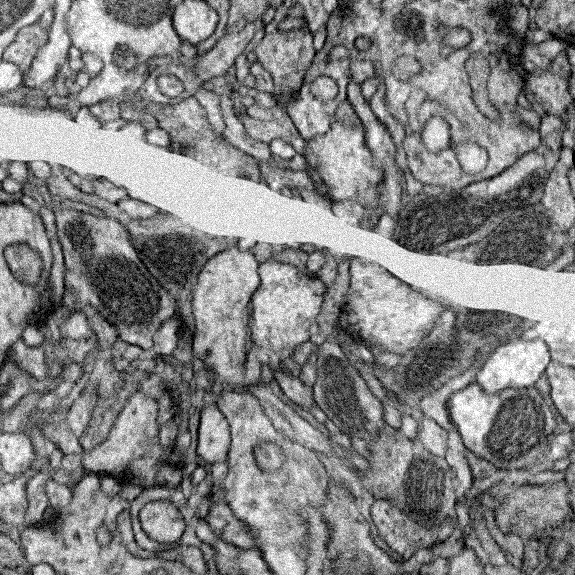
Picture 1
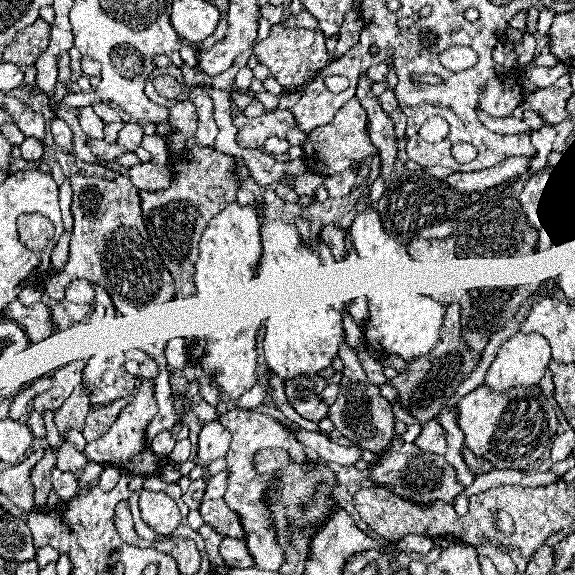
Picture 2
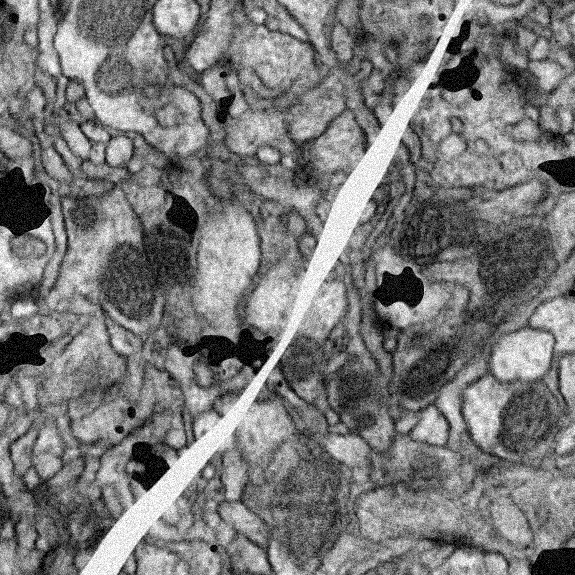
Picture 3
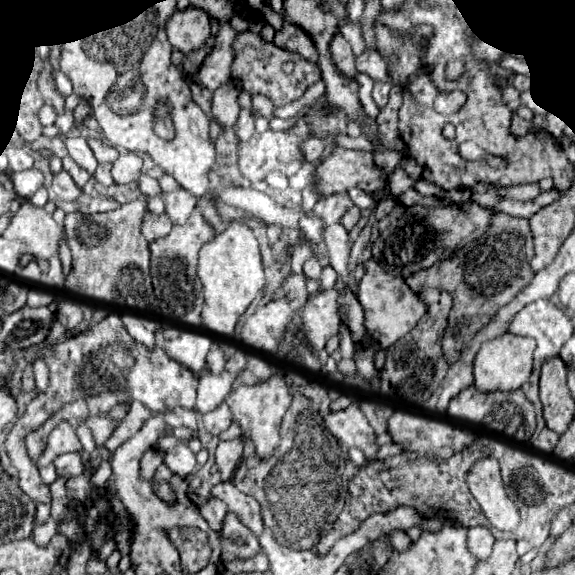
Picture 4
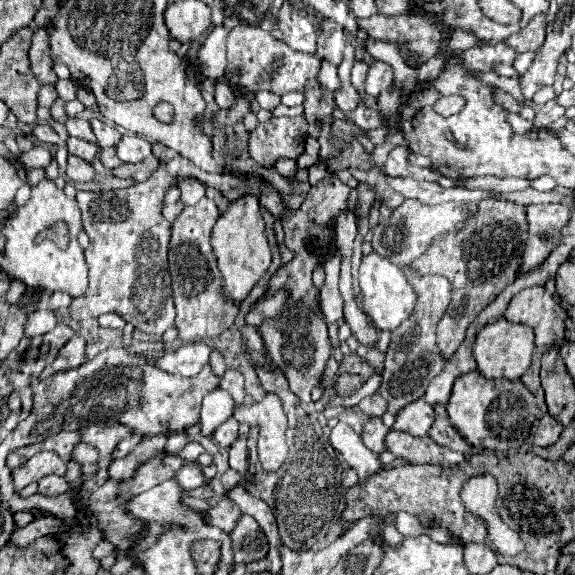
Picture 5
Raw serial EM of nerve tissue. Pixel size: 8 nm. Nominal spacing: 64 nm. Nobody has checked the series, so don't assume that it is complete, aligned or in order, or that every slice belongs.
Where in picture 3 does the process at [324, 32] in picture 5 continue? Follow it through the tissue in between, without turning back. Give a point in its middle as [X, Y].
[344, 42]

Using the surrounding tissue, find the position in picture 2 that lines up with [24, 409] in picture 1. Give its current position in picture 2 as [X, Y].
[23, 394]

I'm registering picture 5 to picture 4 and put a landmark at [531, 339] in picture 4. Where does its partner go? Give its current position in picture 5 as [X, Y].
[530, 326]

